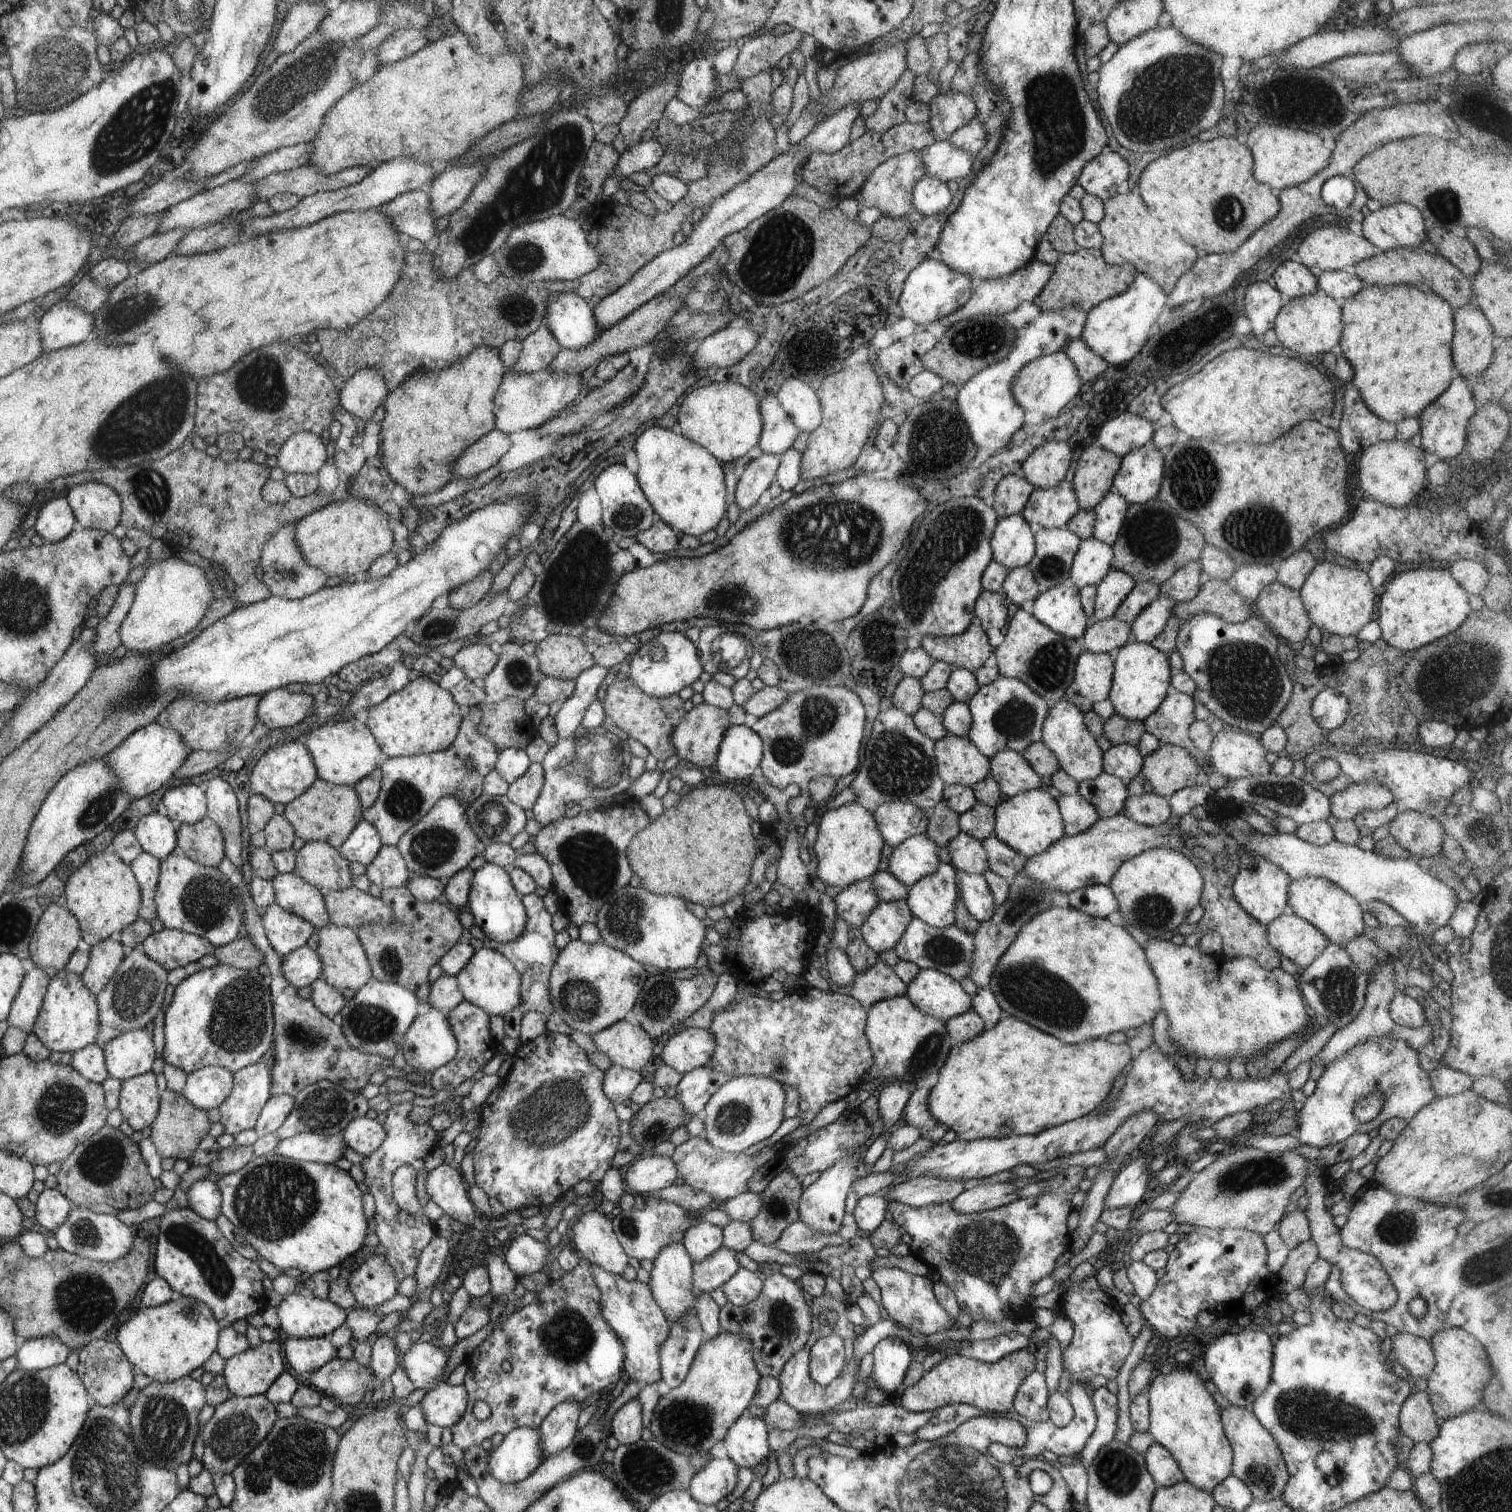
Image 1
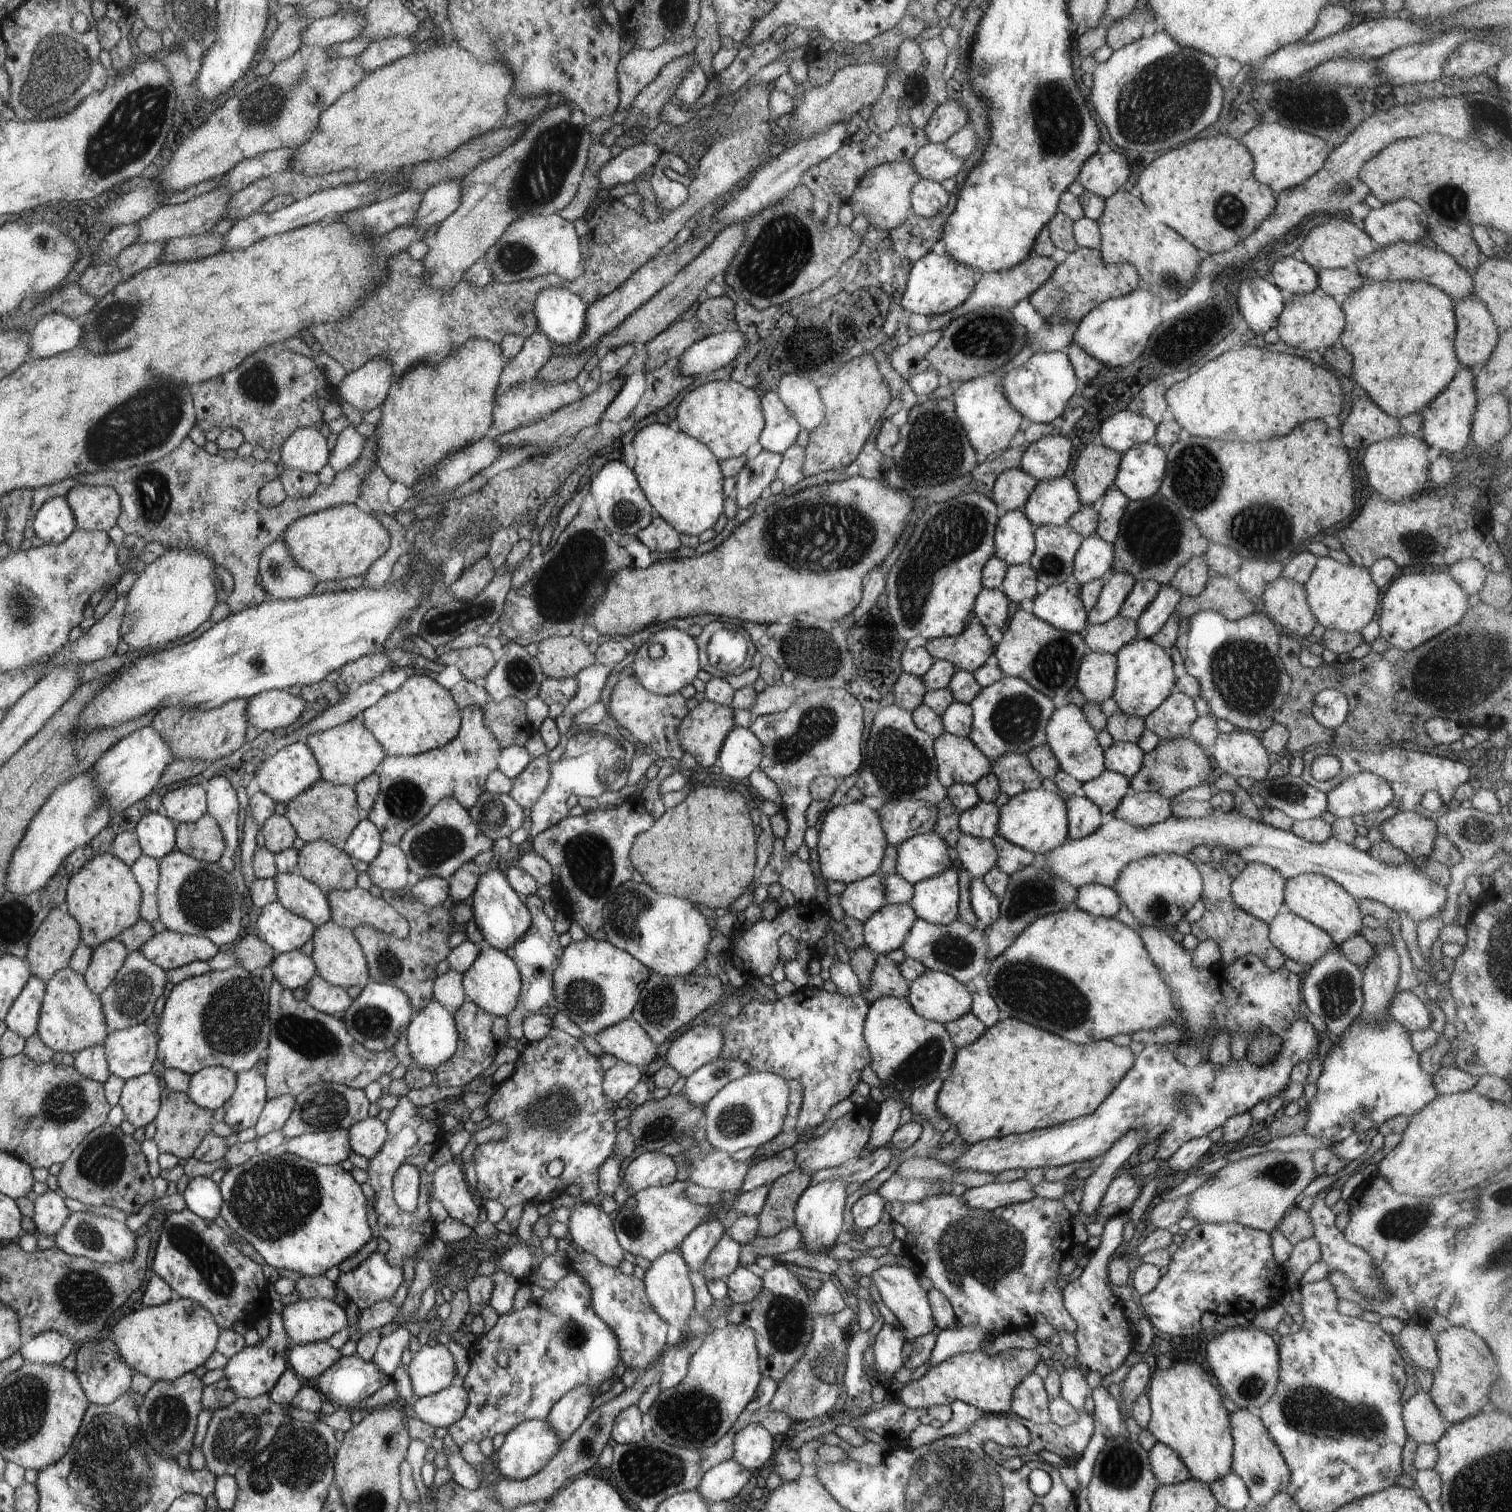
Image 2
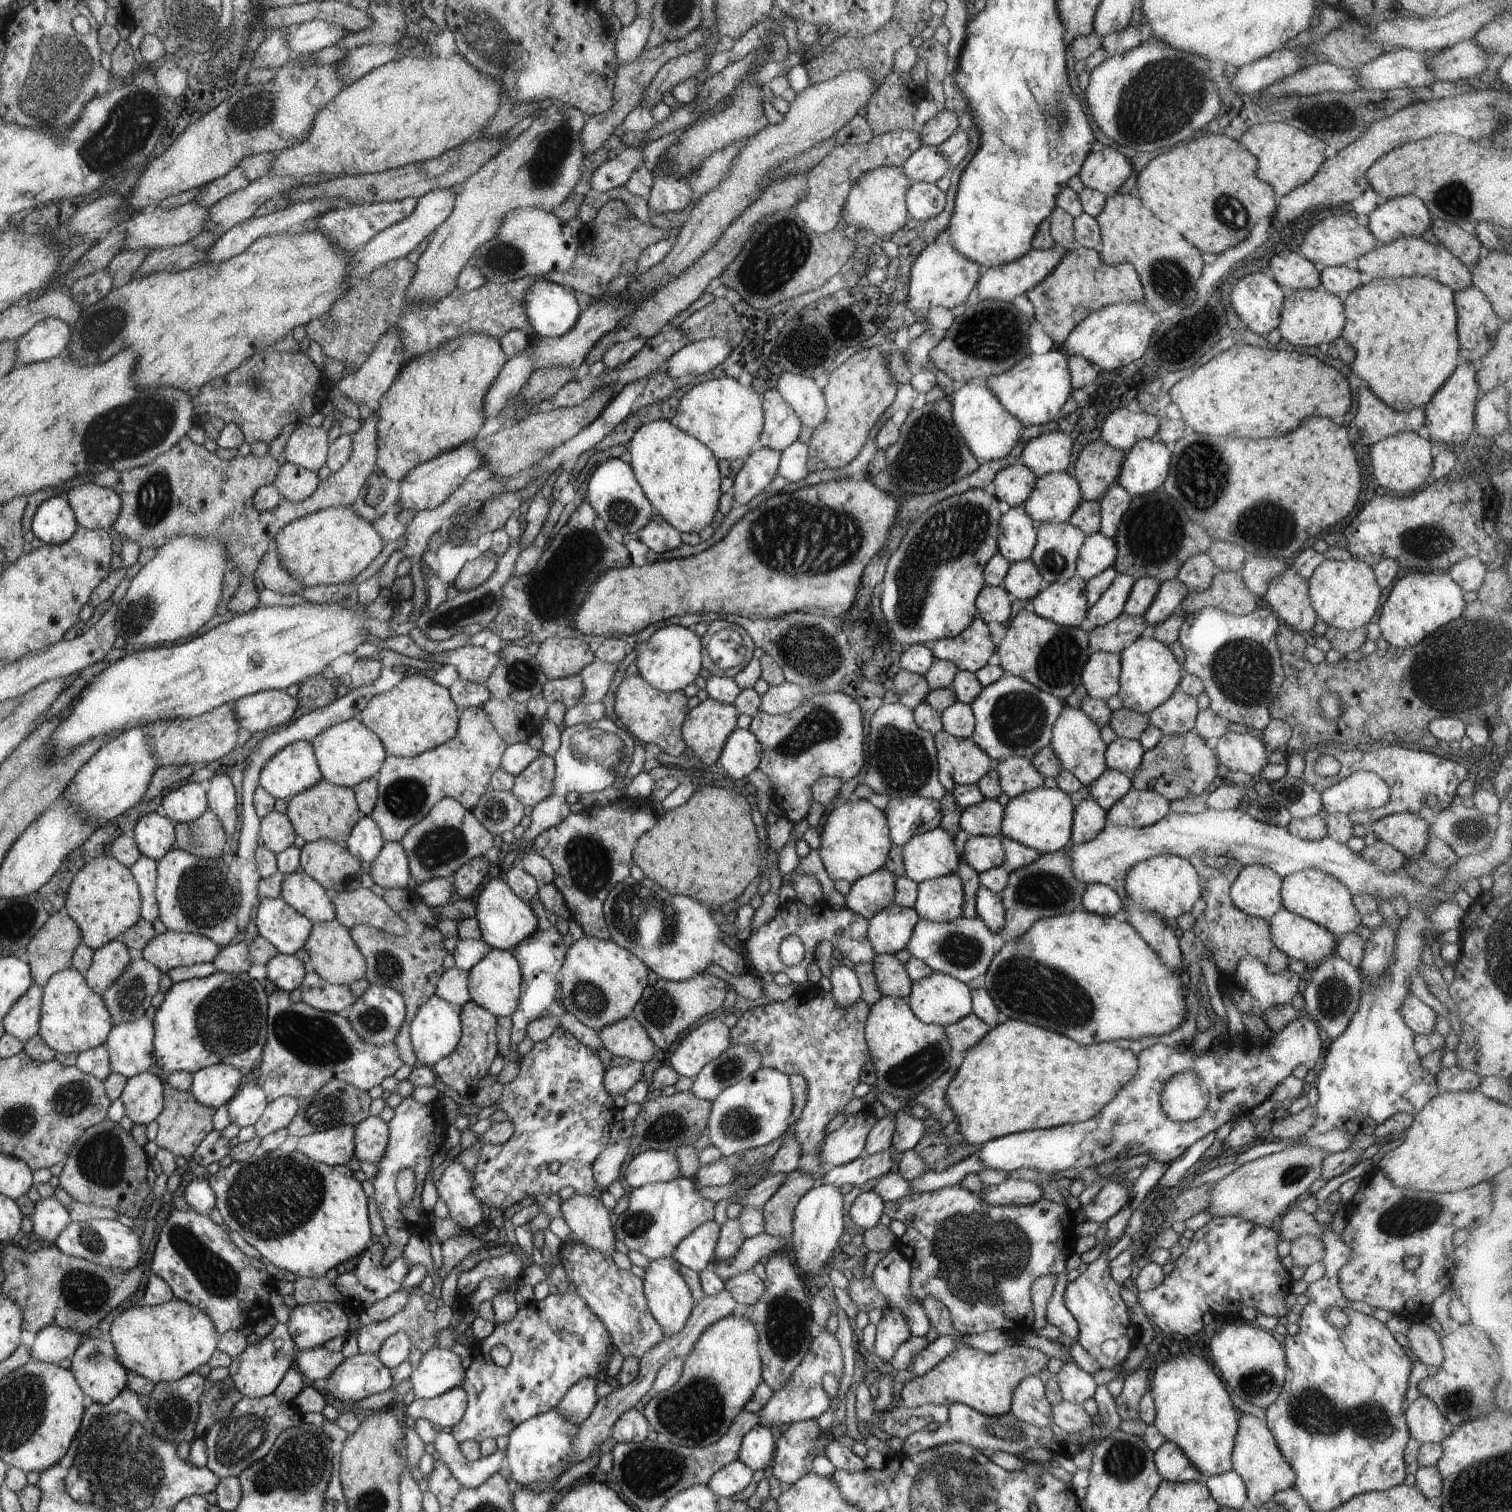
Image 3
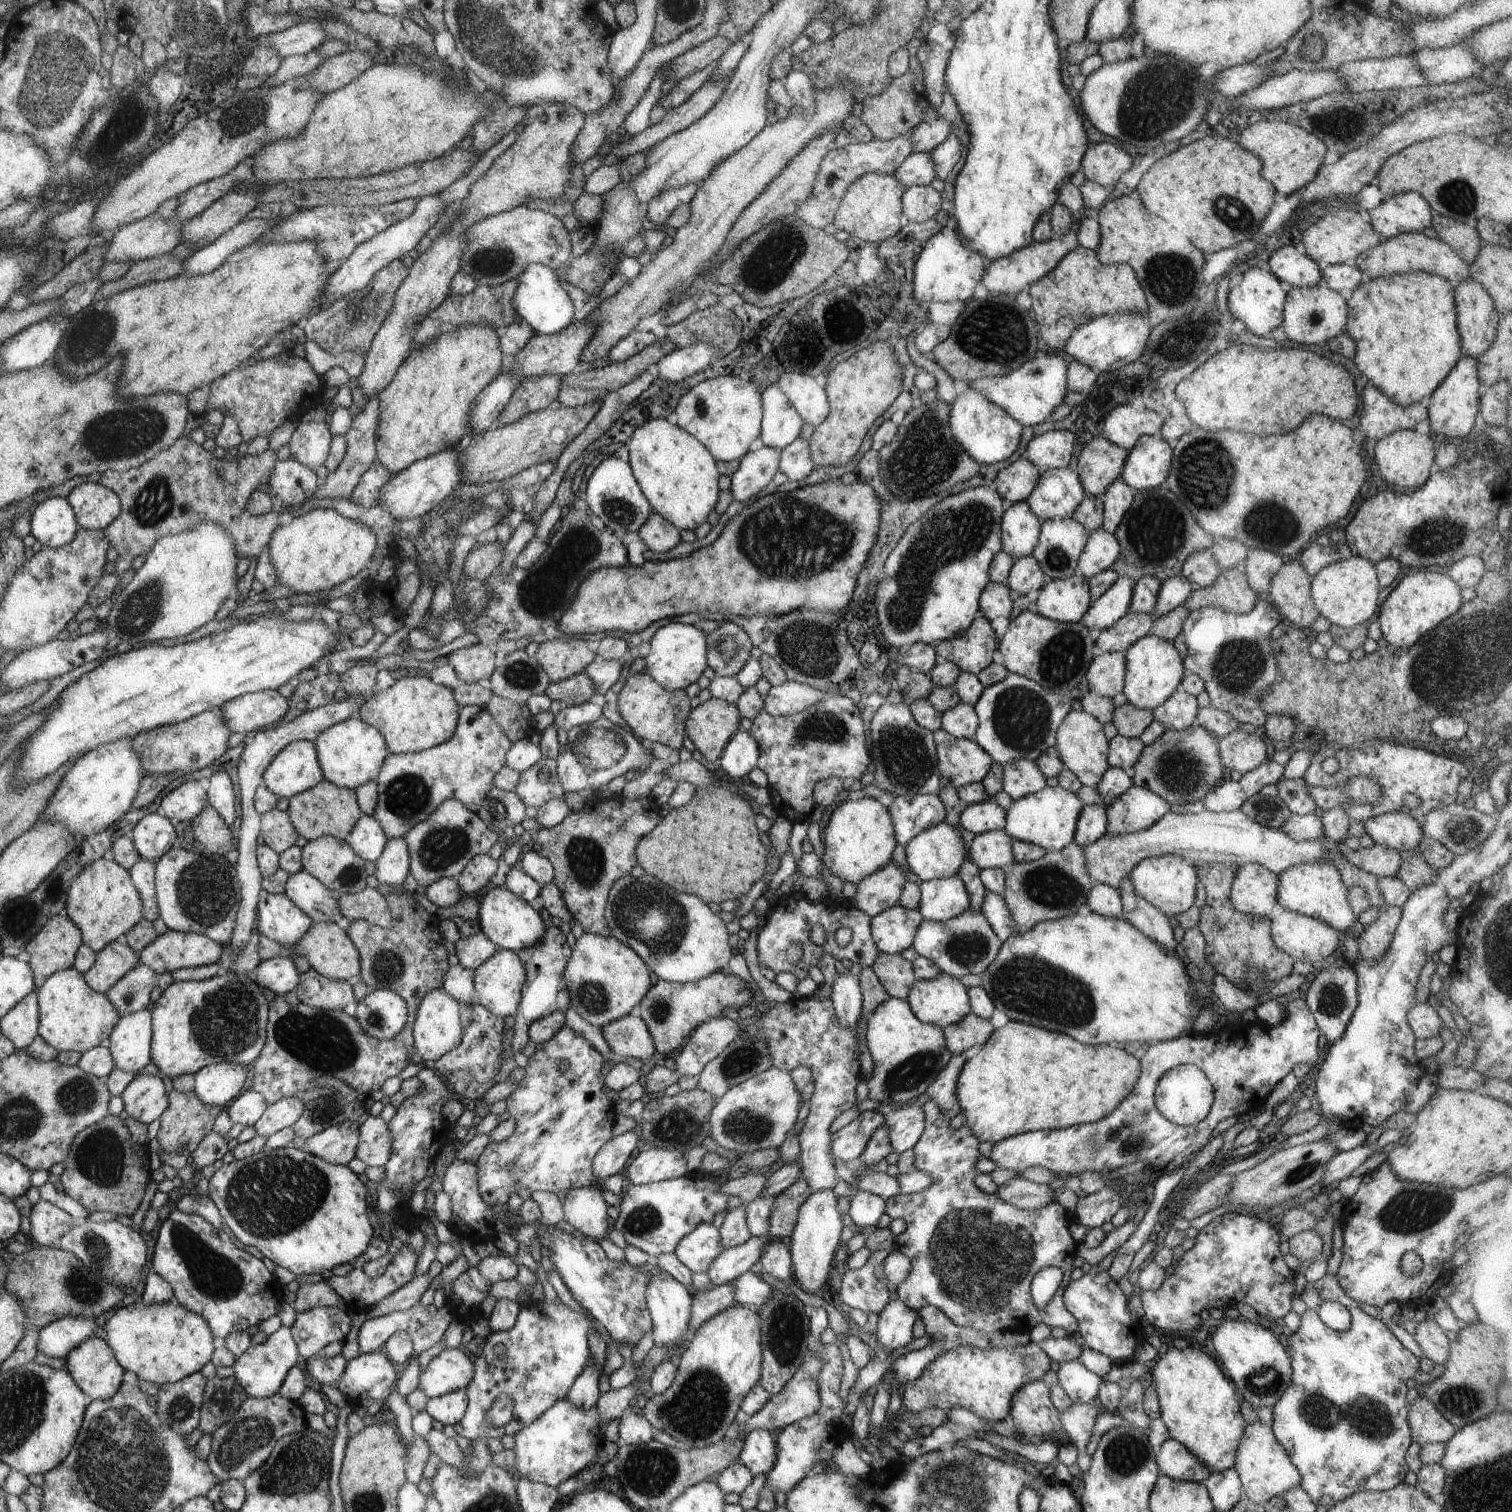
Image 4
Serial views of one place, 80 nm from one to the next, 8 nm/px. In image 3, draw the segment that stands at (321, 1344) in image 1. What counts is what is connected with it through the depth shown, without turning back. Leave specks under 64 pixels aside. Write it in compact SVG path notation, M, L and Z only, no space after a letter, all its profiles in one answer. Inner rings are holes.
M316 1347L304 1352L299 1352L295 1366L303 1376L312 1382L328 1380L335 1368L344 1362L344 1355L339 1352L329 1352L326 1347Z

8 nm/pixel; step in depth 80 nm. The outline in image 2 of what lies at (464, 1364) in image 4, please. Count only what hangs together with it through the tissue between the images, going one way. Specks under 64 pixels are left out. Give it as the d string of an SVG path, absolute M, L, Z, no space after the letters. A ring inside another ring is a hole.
M430 1342L422 1345L408 1367L414 1397L422 1398L452 1386L456 1378L454 1358L447 1345Z

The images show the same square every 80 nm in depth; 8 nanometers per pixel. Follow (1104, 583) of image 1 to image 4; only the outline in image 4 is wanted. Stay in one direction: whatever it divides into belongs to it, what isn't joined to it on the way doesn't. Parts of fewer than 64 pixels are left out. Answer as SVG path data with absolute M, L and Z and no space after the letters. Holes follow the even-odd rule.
M1119 576L1102 596L1093 601L1079 623L1089 629L1098 628L1098 630L1114 626L1115 622L1130 612L1135 584L1133 578Z

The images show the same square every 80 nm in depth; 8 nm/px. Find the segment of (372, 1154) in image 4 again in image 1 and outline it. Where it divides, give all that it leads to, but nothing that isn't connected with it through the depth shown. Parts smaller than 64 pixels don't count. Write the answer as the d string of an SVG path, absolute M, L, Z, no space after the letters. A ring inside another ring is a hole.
M364 1116L352 1120L341 1135L347 1146L367 1157L376 1152L385 1142L388 1131L382 1128L382 1125L378 1124L376 1119L370 1120Z

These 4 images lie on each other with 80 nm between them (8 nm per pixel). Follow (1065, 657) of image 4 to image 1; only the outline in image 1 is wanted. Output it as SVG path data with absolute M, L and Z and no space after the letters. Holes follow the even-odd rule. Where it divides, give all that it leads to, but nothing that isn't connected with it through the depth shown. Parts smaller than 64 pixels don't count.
M1021 608L1010 620L1004 642L1000 646L993 647L1001 676L1021 680L1037 695L1043 696L1050 706L1065 698L1066 689L1073 686L1075 664L1080 650L1076 639L1069 639L1054 632L1042 624L1032 613Z

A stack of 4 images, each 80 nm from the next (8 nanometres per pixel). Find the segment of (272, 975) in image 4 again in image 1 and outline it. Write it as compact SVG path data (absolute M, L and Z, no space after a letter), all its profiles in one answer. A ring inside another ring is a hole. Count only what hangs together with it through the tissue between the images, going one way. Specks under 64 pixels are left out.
M303 946L300 950L293 950L283 960L284 976L296 988L311 986L320 978L322 965L324 965L318 951L311 950L308 946Z

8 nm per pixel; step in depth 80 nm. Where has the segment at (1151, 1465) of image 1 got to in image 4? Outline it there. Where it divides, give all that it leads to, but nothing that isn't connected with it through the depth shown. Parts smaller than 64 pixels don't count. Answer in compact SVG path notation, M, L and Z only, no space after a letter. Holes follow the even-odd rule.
M1172 1438L1156 1450L1155 1459L1161 1474L1177 1481L1203 1483L1212 1474L1206 1463Z

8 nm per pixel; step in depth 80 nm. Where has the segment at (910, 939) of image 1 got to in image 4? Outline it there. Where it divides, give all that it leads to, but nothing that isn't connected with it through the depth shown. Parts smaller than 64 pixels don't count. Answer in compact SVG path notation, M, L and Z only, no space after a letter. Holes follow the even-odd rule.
M969 908L944 922L924 919L918 927L913 947L918 954L932 960L944 973L958 979L970 973L982 976L997 957L1002 943L982 910L974 912Z

